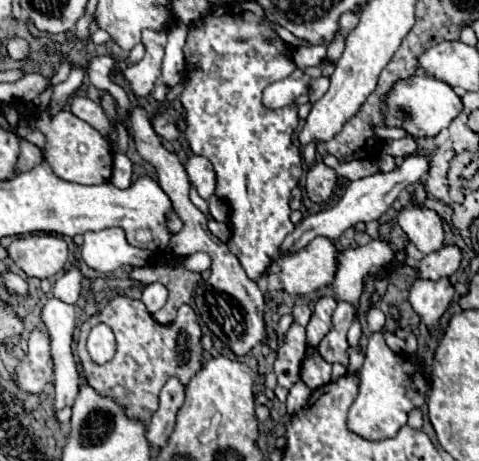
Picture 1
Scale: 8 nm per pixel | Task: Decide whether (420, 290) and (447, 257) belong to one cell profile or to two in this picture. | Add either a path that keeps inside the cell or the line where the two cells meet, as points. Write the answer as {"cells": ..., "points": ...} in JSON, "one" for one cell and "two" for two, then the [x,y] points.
{"cells":"two","points":[[419,277],[433,281],[438,281],[445,277],[451,278]]}

